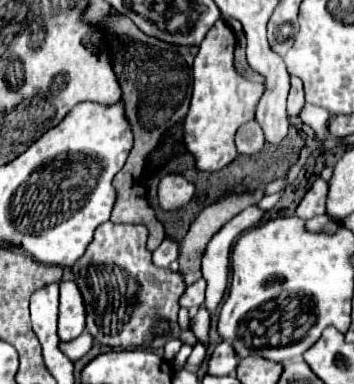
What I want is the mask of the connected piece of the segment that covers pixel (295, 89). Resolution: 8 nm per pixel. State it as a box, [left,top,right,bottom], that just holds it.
[288,77,304,117]

